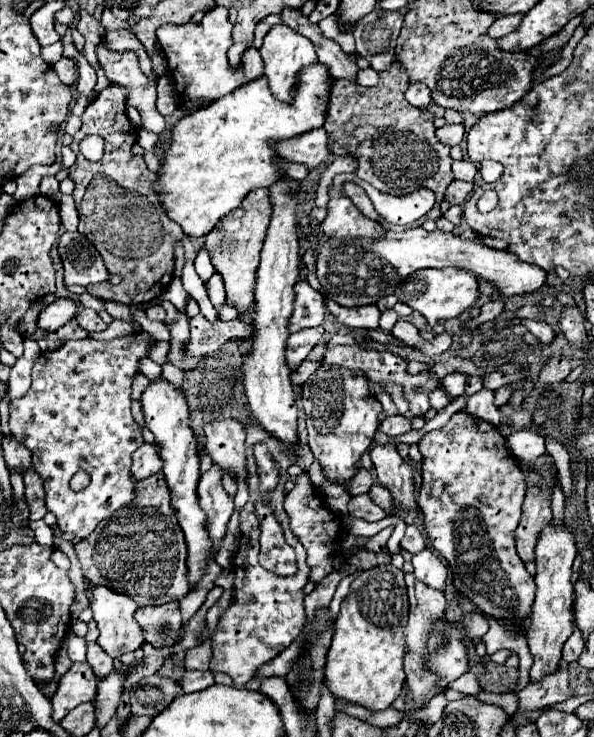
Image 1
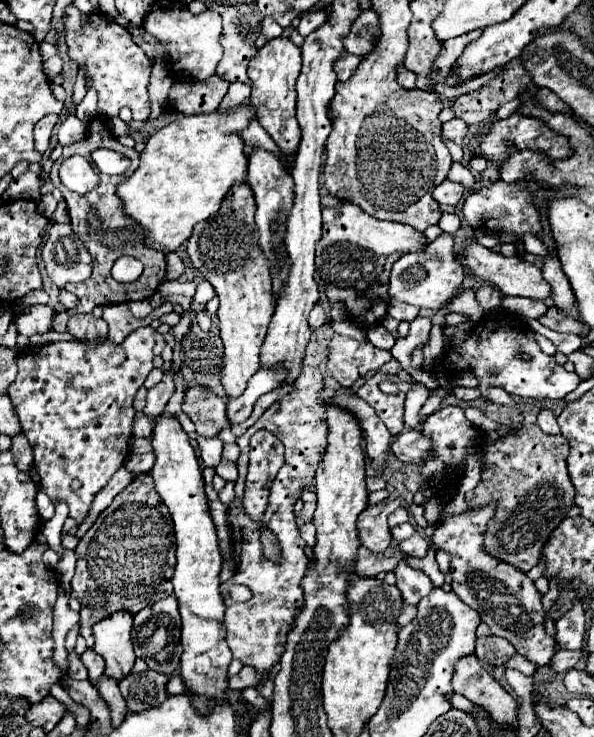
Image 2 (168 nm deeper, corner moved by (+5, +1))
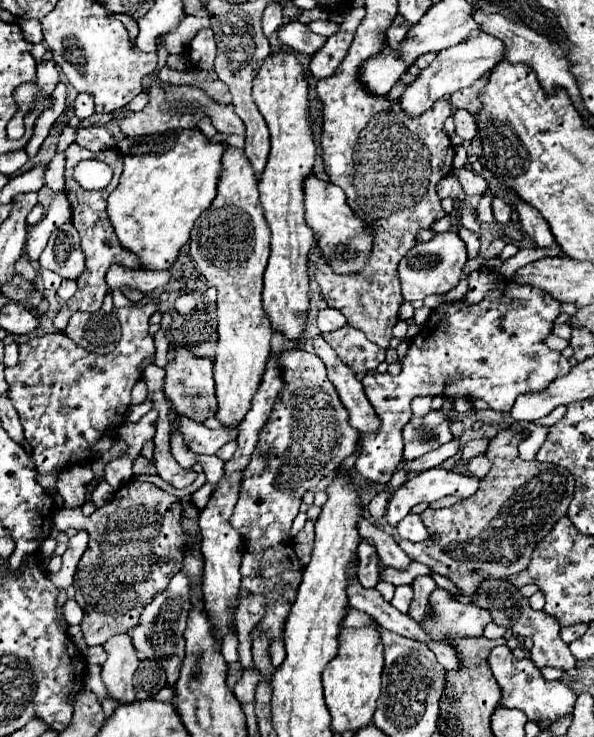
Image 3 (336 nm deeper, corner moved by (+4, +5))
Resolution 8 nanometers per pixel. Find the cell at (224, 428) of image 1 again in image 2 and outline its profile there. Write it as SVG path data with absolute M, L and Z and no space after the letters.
M198 384L188 386L182 410L196 424L196 432L200 436L212 438L218 436L224 426L230 426L226 416L226 404Z

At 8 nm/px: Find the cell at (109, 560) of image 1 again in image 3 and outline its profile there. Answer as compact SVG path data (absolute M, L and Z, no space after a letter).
M137 480L129 482L113 494L109 504L97 508L87 518L81 514L81 508L63 508L55 514L55 524L71 524L89 534L89 548L85 550L73 580L75 600L85 612L81 630L89 646L105 644L113 634L125 634L139 626L141 610L161 594L169 580L181 570L181 546L185 546L185 538L181 538L181 502L177 496L157 488L155 484Z

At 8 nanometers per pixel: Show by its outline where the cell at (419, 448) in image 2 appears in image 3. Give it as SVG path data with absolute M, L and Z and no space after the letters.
M445 398L441 410L431 410L425 416L413 416L405 428L403 428L403 440L405 440L405 460L415 460L445 442L453 440L453 434L449 430L449 412L453 408L453 400Z

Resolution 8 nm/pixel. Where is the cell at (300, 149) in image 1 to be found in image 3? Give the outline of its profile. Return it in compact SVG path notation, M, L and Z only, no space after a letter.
M149 74L149 76L145 76L143 92L147 92L147 96L149 96L147 106L141 112L129 112L129 114L125 114L125 118L119 120L119 128L121 128L121 132L127 138L151 136L151 134L157 134L157 132L177 130L177 128L195 128L197 122L203 116L209 116L211 124L221 134L239 134L239 136L245 136L245 124L235 114L233 104L219 104L211 96L207 96L201 88L195 88L195 86L173 86L173 84L161 82L159 78L153 78Z

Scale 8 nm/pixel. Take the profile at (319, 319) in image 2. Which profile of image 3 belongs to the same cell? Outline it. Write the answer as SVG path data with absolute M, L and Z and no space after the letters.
M325 308L319 312L317 316L317 324L319 324L319 330L321 332L331 332L331 330L337 330L341 326L347 324L345 316L335 308Z

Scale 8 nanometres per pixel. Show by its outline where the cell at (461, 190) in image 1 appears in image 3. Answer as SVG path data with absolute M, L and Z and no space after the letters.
M449 174L449 176L441 178L437 184L437 194L439 194L439 198L461 198L463 190L461 190L461 184L457 182L457 176Z

